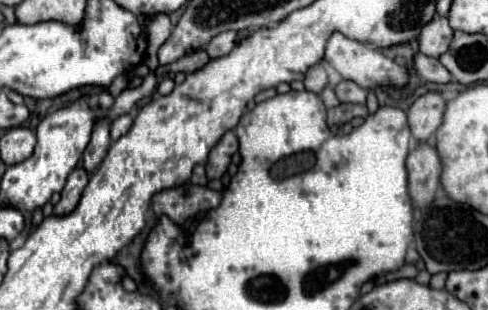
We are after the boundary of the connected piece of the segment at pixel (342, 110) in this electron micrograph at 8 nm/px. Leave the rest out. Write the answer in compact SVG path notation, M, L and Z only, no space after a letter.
M341 103L339 107L333 107L329 109L329 125L335 125L335 123L347 123L351 121L353 117L367 117L369 111L365 105L351 105L351 103Z

